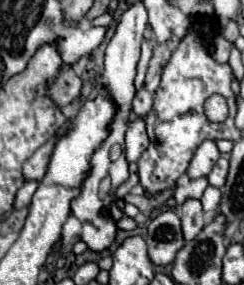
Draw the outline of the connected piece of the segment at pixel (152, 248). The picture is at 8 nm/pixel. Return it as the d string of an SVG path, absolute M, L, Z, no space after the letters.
M165 210L159 216L155 216L147 226L145 242L149 246L149 258L153 264L171 264L177 252L185 246L179 216L173 210Z

